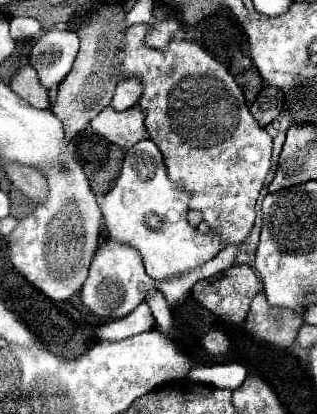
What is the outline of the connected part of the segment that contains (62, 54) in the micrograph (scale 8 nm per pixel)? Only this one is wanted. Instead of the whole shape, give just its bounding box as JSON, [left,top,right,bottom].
[29,31,79,91]

